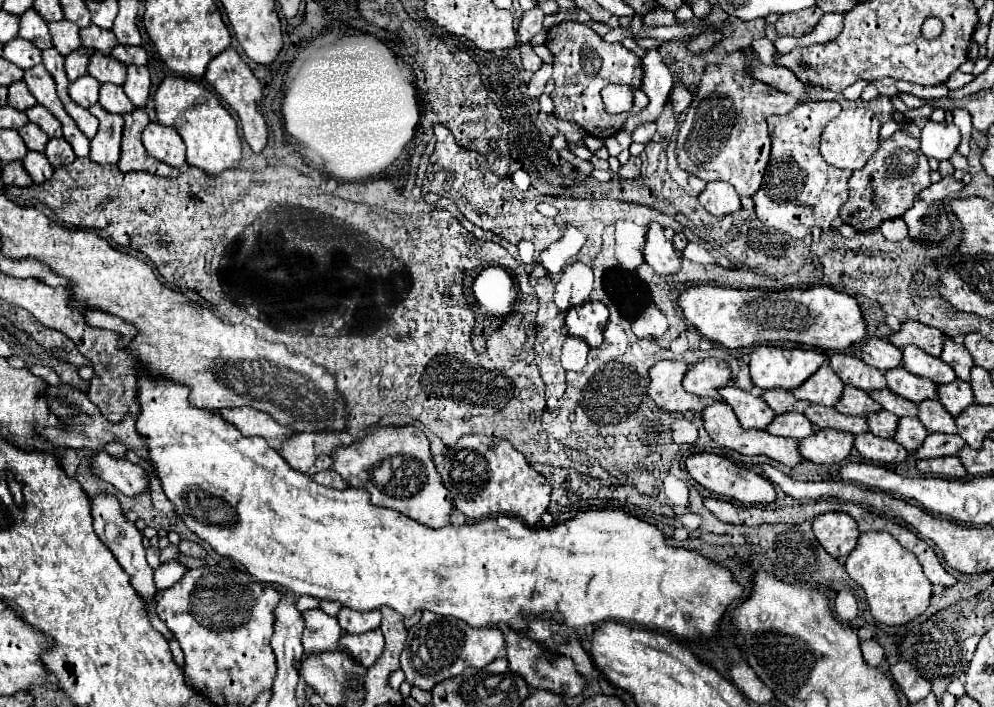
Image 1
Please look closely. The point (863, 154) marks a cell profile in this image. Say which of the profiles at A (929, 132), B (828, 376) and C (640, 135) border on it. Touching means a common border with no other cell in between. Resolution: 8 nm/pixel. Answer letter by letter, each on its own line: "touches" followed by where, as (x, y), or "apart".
A: apart
B: apart
C: apart

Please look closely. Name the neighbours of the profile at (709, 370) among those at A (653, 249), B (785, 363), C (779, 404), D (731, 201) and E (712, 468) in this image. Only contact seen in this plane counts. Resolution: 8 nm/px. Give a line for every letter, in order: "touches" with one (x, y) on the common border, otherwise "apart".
A: apart
B: apart
C: apart
D: apart
E: apart

